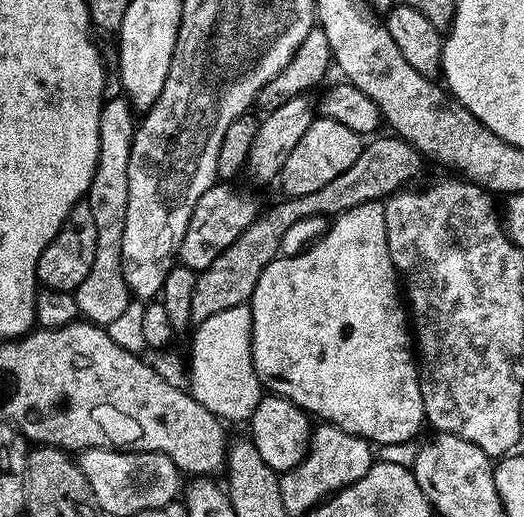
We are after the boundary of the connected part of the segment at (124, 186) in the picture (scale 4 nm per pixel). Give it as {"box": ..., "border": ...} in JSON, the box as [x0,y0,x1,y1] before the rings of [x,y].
{"box":[73,97,137,328],"border":[[[126,97],[104,101],[99,121],[99,159],[85,199],[97,223],[97,252],[93,256],[89,276],[85,276],[85,280],[81,280],[79,287],[73,291],[80,315],[86,321],[104,328],[110,327],[110,322],[117,321],[126,312],[127,305],[133,302],[133,295],[123,275],[121,246],[129,204],[129,156],[136,129],[137,114]]]}

